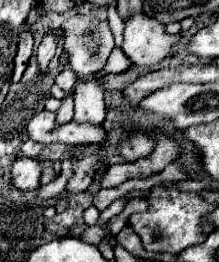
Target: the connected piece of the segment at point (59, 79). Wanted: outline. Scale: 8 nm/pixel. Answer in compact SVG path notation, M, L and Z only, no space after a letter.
M62 53L61 61L64 63L65 69L55 77L55 83L65 92L69 92L77 78L67 61L67 53Z

